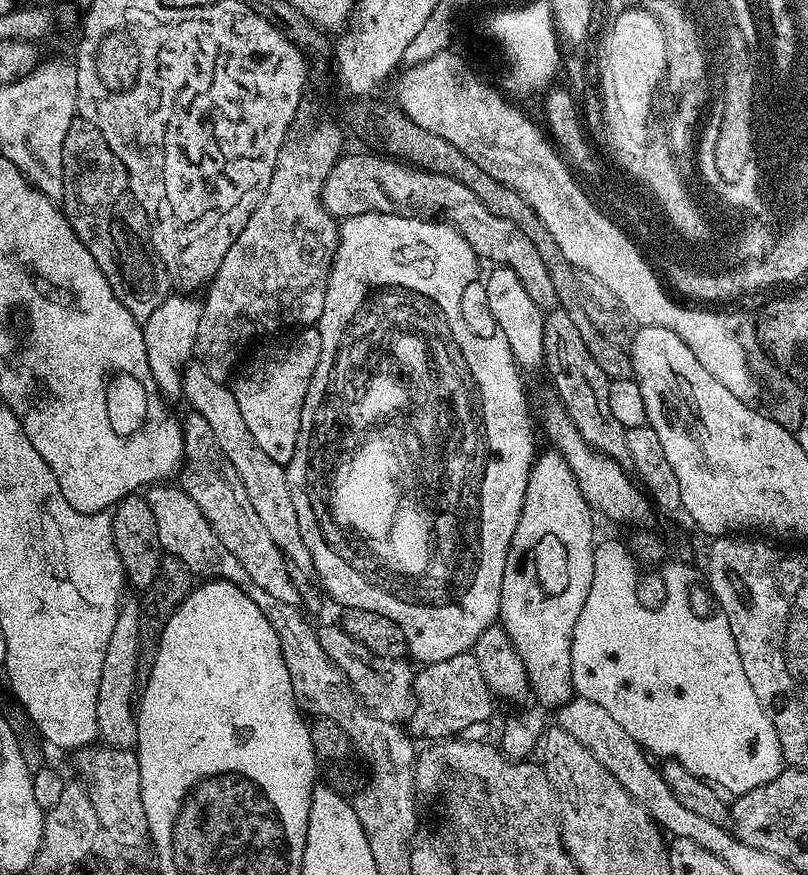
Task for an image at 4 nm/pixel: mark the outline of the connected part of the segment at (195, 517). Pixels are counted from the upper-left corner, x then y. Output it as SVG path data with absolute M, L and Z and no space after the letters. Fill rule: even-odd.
M161 482L147 489L146 495L150 502L150 510L154 510L154 522L158 526L158 542L161 549L167 555L178 558L188 567L193 577L207 578L208 580L225 580L234 584L234 578L238 576L238 558L226 550L222 544L222 538L214 534L210 522L198 510L198 502L185 494L179 486L173 488L167 483ZM204 576L204 577L200 577Z

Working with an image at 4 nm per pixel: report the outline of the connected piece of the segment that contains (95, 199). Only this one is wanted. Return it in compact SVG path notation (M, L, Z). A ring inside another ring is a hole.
M74 122L66 134L62 195L64 217L76 231L76 237L90 250L94 262L98 262L118 302L136 320L148 320L170 295L170 281L160 257L146 246L150 221L144 207L134 198L126 166L122 166L118 154L110 150L106 138L93 124Z

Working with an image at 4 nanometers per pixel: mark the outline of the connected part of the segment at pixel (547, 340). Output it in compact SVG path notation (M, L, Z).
M555 307L544 317L544 363L543 367L548 368L552 375L552 382L556 386L559 401L568 412L568 417L574 422L574 426L582 434L582 438L597 451L603 452L605 456L613 458L623 457L626 453L626 442L623 426L610 414L610 386L608 385L608 375L590 358L590 350L586 350L586 342L582 338L582 330L570 318L570 314L565 308Z

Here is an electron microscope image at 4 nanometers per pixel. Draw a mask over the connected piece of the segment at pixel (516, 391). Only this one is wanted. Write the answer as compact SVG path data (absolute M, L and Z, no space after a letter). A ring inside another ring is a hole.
M367 212L367 213L366 213L366 214L358 214L358 215L357 215L357 216L349 216L349 217L347 217L347 219L345 219L345 220L344 220L344 221L343 221L343 223L341 223L341 224L340 224L340 225L339 225L339 229L340 229L340 245L339 245L339 246L337 246L337 247L336 247L336 257L334 257L334 258L333 258L333 260L332 260L332 269L331 269L331 270L330 270L330 278L329 278L329 279L328 279L328 285L327 285L327 286L326 286L326 306L322 306L322 318L321 318L321 319L320 319L320 323L319 323L319 325L318 325L318 327L319 327L319 329L320 329L320 332L321 332L321 333L322 333L322 334L323 334L323 336L324 336L324 337L326 337L326 338L331 338L331 340L330 340L330 347L329 347L329 348L328 348L328 349L327 349L327 352L326 352L326 363L325 363L325 364L324 364L324 365L323 365L323 368L322 368L322 374L317 374L317 376L315 376L315 377L314 377L314 378L313 378L313 379L312 379L312 381L311 381L311 382L310 382L310 390L309 390L309 391L308 391L308 393L307 393L307 394L306 394L306 402L305 402L305 403L304 403L304 409L303 409L303 410L302 410L302 414L301 414L301 416L300 416L300 433L299 433L299 434L298 434L298 442L297 442L297 443L296 443L296 446L302 446L302 450L301 450L301 452L297 452L297 451L296 451L296 453L295 453L295 454L294 454L294 458L293 458L293 459L292 459L292 461L291 461L291 462L289 462L289 464L287 464L287 465L286 465L286 471L287 471L287 474L288 474L288 481L289 481L289 482L290 482L290 494L291 494L291 495L292 495L292 497L293 497L293 498L294 498L294 514L296 514L296 515L297 515L297 516L298 516L298 526L299 526L299 527L300 527L300 530L301 530L301 532L302 532L302 538L303 538L303 539L304 539L304 541L305 541L305 542L306 542L306 550L310 550L310 558L311 558L311 559L312 559L312 567L313 567L313 569L314 569L314 572L315 572L315 575L317 575L317 574L318 574L318 575L320 575L320 580L321 580L321 582L322 582L322 583L324 583L324 588L325 588L325 589L324 589L324 588L323 588L323 591L324 591L324 592L325 592L325 593L327 593L327 595L328 595L328 596L329 596L329 594L330 594L330 595L332 595L332 596L333 596L333 598L334 598L334 599L336 599L336 600L337 600L337 602L338 602L338 603L340 603L340 605L339 605L339 607L340 607L340 608L341 608L341 609L345 609L345 608L357 608L357 609L358 609L358 610L370 610L370 611L371 611L371 612L373 612L373 613L374 613L374 614L382 614L382 615L383 615L383 616L385 616L385 617L386 617L386 618L390 618L390 619L391 619L391 620L392 620L392 621L394 621L394 623L395 623L395 624L396 624L396 625L398 625L398 627L400 627L400 629L402 629L402 630L403 630L403 632L404 632L404 633L405 633L405 634L406 634L406 638L407 638L407 639L408 639L408 651L409 651L409 653L411 653L411 655L412 655L412 656L413 656L413 657L414 657L414 656L415 656L415 655L416 655L416 656L417 656L417 658L418 658L418 659L420 659L420 661L419 661L419 663L420 663L420 664L421 664L421 665L425 665L425 664L433 664L433 663L434 663L434 662L438 662L438 661L439 661L439 660L445 660L445 659L446 659L446 658L454 658L454 654L462 654L462 653L463 653L463 652L466 652L466 651L469 651L469 650L472 650L472 649L475 649L475 646L476 646L476 640L477 640L477 638L479 638L479 636L480 636L480 635L481 635L481 634L482 634L482 630L486 630L486 629L487 629L487 628L488 628L488 627L490 627L490 626L491 626L491 625L492 625L492 624L494 624L494 623L497 623L497 620L498 620L498 617L499 617L499 614L500 614L500 599L501 599L501 598L502 598L502 574L506 574L506 554L510 554L510 542L511 542L511 541L512 541L512 539L513 539L513 538L514 538L514 530L518 530L518 518L519 518L519 517L520 517L520 515L521 515L521 514L522 514L522 506L523 506L523 505L524 505L524 499L525 499L525 498L526 498L526 488L527 488L527 486L528 486L528 479L529 479L529 478L530 478L530 474L531 474L531 473L532 473L532 465L533 465L533 464L535 464L535 463L536 463L536 457L537 457L537 455L538 455L538 447L537 447L537 448L536 448L536 440L535 440L535 438L534 438L534 437L532 437L532 416L531 416L531 414L530 414L530 413L528 413L528 398L527 398L527 396L526 396L526 395L525 395L525 394L524 394L524 384L523 384L523 382L522 382L522 381L520 381L520 375L522 375L522 369L521 369L521 367L520 367L520 365L519 365L519 364L517 364L517 362L516 362L516 359L515 359L515 358L514 358L514 354L513 354L513 353L512 353L512 347L511 347L511 346L510 346L510 342L506 342L506 334L502 334L502 326L498 326L498 322L497 322L497 321L496 321L496 319L495 319L495 318L494 318L494 314L493 314L493 313L492 313L492 311L491 311L491 310L490 310L490 302L486 302L486 286L485 286L485 285L484 285L484 280L483 280L483 279L482 279L482 272L481 272L481 276L480 276L480 267L482 267L482 264L481 264L481 261L480 261L480 260L479 260L479 259L478 259L478 257L477 257L477 254L476 254L476 251L475 251L475 250L473 250L473 249L472 249L472 247L471 247L471 246L470 246L470 242L466 242L466 238L462 238L462 234L458 234L458 230L457 230L457 229L456 229L456 228L454 228L454 227L452 227L452 225L451 225L451 224L449 224L449 223L447 223L447 222L441 222L441 221L440 221L440 220L439 220L439 219L436 219L436 218L421 218L421 217L418 217L418 216L402 216L402 215L399 215L399 214L397 214L397 213L395 213L395 212ZM384 316L388 316L388 322L386 322L386 324L384 324L384 322L382 322L382 320L380 320L380 318L384 318ZM324 394L342 394L342 396L344 396L344 398L348 398L348 404L350 404L350 412L348 412L348 408L344 408L344 410L346 410L346 414L334 414L334 412L336 412L336 408L334 408L334 406L332 406L332 404L324 404ZM328 412L332 412L332 414L334 414L334 416L342 416L342 418L344 418L344 422L342 422L342 424L346 424L346 428L348 428L348 430L350 430L350 432L348 432L348 434L338 434L338 432L340 432L340 428L342 428L342 426L338 426L338 428L336 428L336 440L332 440L332 426L322 426L322 424L324 424L324 422L320 422L320 420L328 420L328 418L326 418L326 416L328 416ZM316 456L326 456L326 468L328 468L328 466L330 466L330 462L332 462L332 472L330 472L330 476L324 476L324 478L326 478L326 482L310 482L310 484L330 484L330 490L332 490L332 492L320 492L320 494L316 494L316 496L310 496L310 494L308 494L308 492L310 492L310 488L308 488L308 478L312 478L312 476L310 476L310 472L308 472L308 460L312 460L312 458L316 458Z

